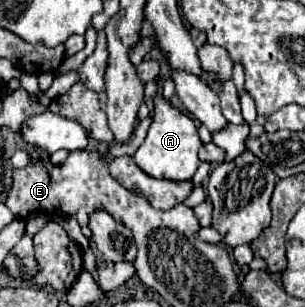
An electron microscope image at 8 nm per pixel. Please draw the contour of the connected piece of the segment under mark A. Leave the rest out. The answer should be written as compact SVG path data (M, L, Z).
M162 94L154 98L154 114L152 124L148 130L146 140L134 154L134 162L152 178L166 178L166 180L190 180L200 164L198 150L202 142L198 138L196 122L180 108L172 106Z

